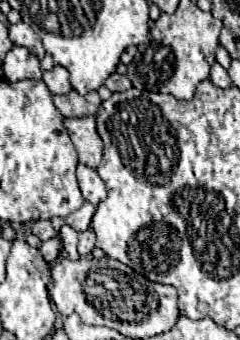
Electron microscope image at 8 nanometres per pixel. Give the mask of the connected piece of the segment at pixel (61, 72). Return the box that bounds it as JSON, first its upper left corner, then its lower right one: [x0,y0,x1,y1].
[43,65,71,95]

